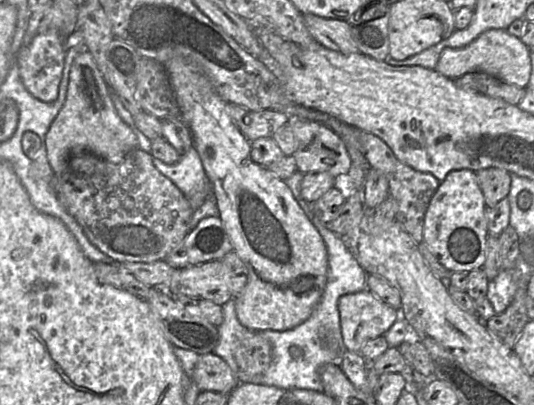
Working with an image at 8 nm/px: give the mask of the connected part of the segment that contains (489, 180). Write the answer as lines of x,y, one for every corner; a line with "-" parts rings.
490,167
476,172
479,187
487,207
494,207
510,191
510,173
502,168

